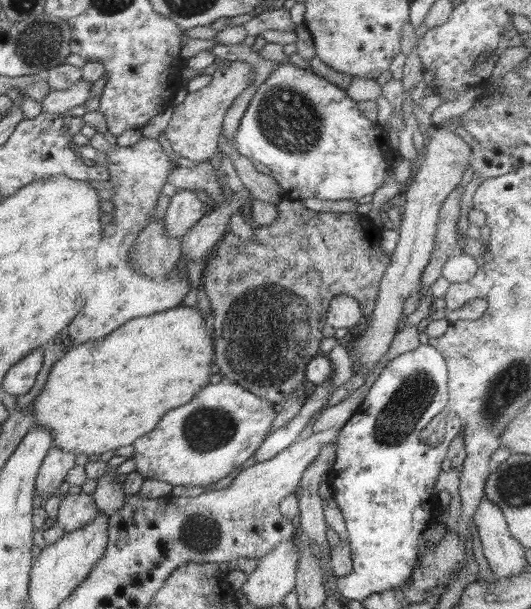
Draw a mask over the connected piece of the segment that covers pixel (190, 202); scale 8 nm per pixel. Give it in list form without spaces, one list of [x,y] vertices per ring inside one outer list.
[[[178,189],[163,217],[169,237],[181,237],[205,215],[204,198],[196,192]]]

